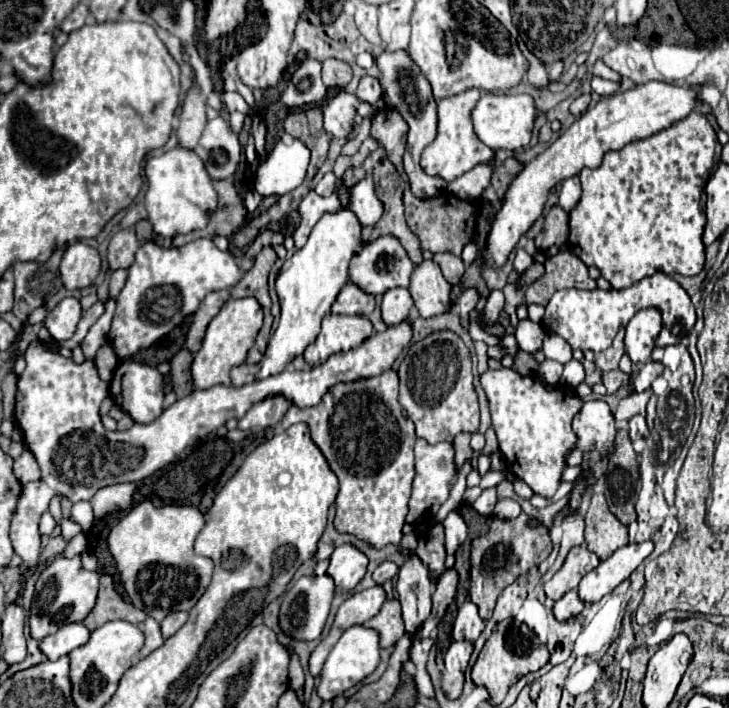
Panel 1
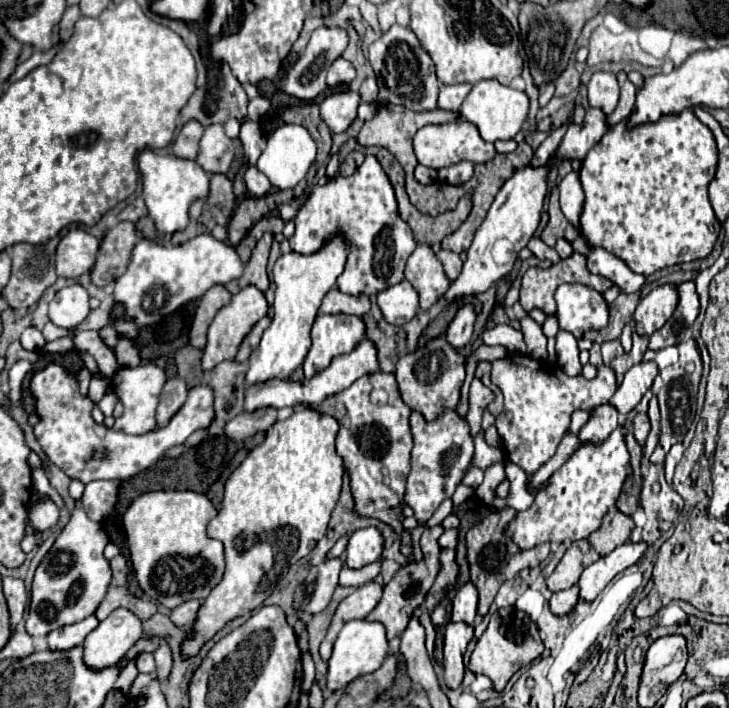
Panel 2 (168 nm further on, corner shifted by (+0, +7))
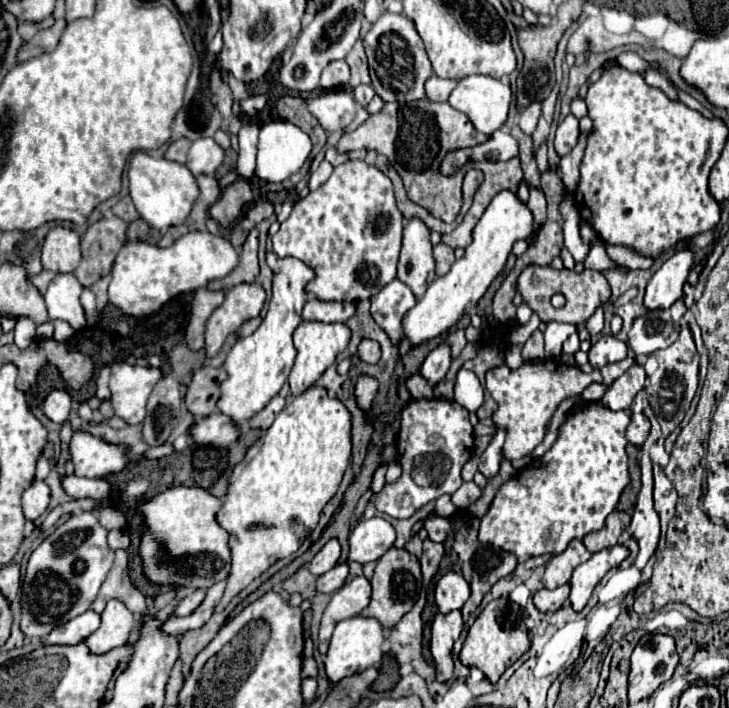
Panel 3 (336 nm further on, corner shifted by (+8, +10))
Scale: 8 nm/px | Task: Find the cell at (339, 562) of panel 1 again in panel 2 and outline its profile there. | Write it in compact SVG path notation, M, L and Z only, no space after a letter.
M374 527L358 529L352 533L348 545L346 545L346 557L344 563L350 569L360 569L368 563L380 561L382 553L382 537L380 531Z

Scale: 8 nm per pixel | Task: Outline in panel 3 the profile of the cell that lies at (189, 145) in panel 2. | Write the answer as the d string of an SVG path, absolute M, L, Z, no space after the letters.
M180 138L176 142L172 142L164 154L166 160L174 160L174 162L180 162L184 164L186 162L186 154L188 154L188 148L190 148L190 140L186 138Z

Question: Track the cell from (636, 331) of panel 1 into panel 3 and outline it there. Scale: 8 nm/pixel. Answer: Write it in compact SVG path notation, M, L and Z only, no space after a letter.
M686 244L672 258L668 258L660 266L660 270L650 278L646 286L644 306L648 310L670 308L682 296L682 286L688 278L692 264L694 264L694 252L690 244Z

